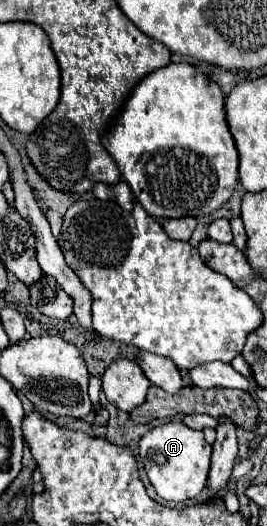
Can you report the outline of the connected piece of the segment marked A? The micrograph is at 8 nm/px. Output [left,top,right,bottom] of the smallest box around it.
[139,421,211,503]

